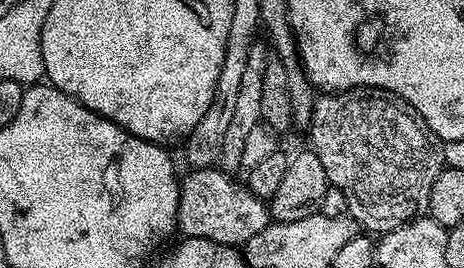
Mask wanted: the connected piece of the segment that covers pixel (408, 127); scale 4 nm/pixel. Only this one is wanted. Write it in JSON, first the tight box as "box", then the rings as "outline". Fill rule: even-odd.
{"box":[307,88,447,234],"outline":[[[352,88],[346,92],[330,92],[318,95],[314,102],[313,116],[309,120],[307,131],[309,131],[309,140],[313,143],[310,144],[311,151],[317,155],[319,162],[323,162],[323,170],[327,170],[330,185],[343,190],[343,194],[347,198],[349,203],[348,215],[352,216],[358,225],[369,234],[390,232],[395,226],[405,224],[409,220],[414,220],[416,216],[422,215],[429,207],[431,186],[435,186],[435,178],[439,178],[439,174],[447,166],[445,163],[445,144],[433,133],[431,126],[427,126],[427,122],[423,122],[421,115],[403,98],[399,98],[393,92],[386,92],[384,88]]]}

